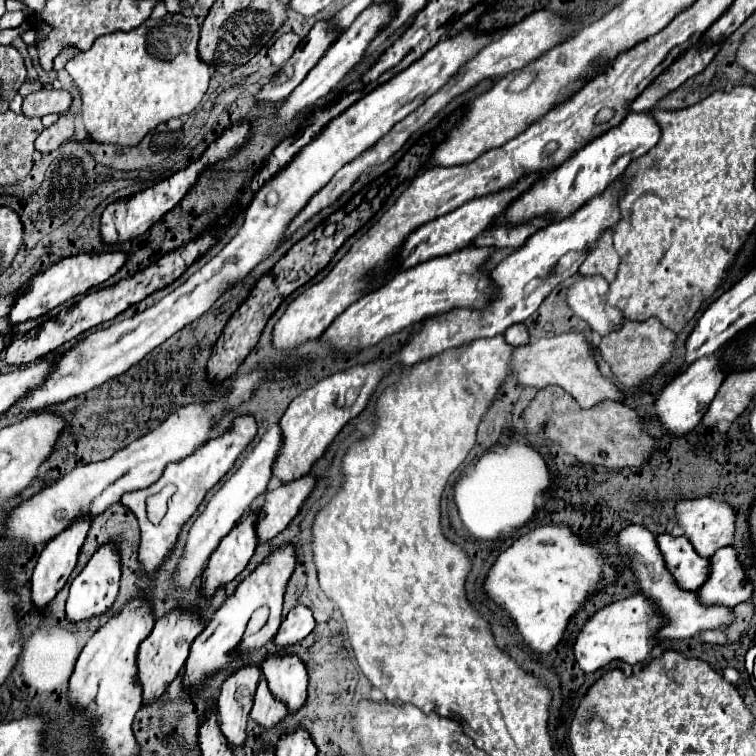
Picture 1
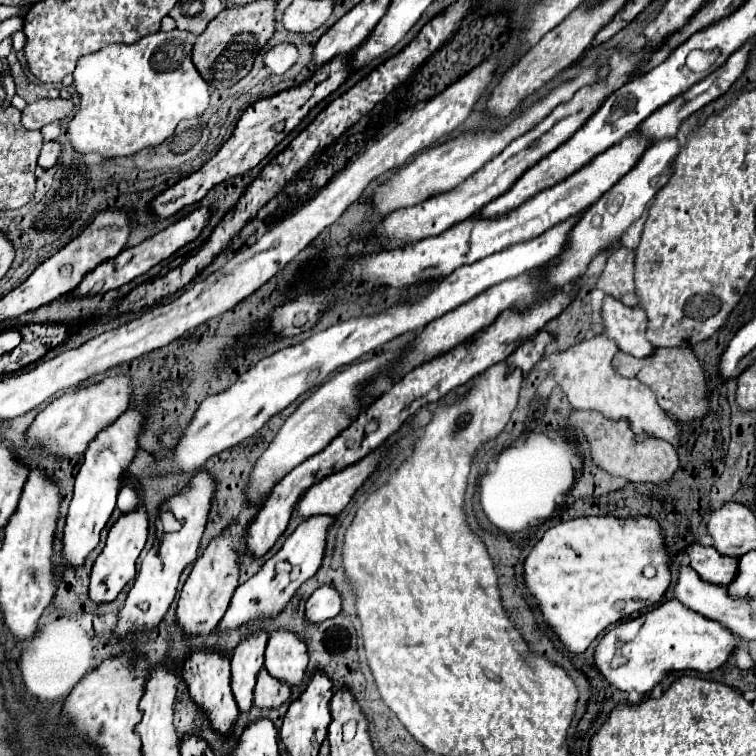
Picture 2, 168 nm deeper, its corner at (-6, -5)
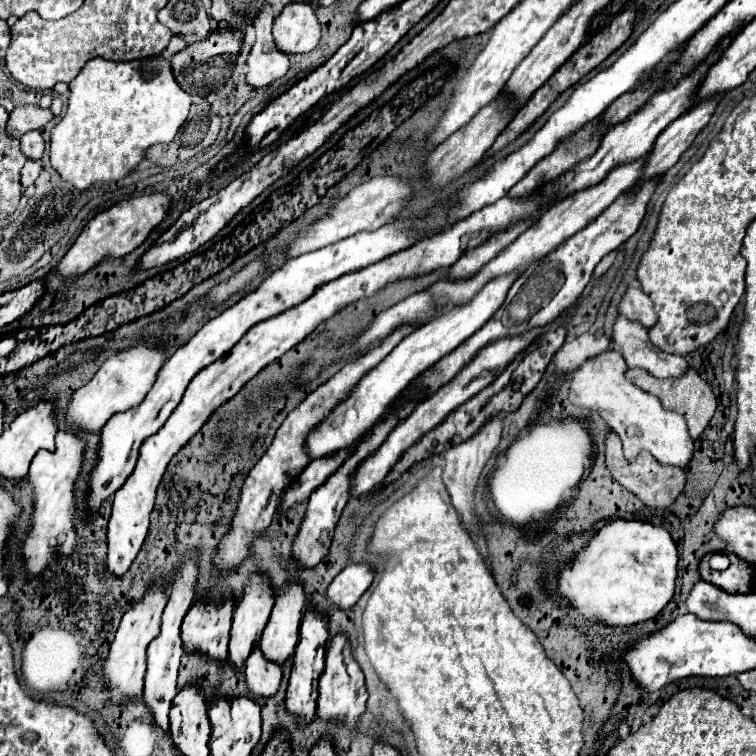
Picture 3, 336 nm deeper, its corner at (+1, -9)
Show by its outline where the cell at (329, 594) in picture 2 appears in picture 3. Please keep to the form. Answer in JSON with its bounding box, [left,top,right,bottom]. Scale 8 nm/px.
[326,565,374,609]

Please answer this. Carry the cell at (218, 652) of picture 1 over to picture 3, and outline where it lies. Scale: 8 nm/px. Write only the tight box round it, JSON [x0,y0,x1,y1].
[292,401,416,569]

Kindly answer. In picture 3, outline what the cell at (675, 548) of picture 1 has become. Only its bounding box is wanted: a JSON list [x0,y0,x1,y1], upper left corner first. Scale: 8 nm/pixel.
[698,555,752,593]

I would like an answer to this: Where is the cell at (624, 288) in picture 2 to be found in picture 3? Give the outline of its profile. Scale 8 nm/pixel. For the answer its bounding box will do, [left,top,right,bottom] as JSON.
[618,287,656,327]

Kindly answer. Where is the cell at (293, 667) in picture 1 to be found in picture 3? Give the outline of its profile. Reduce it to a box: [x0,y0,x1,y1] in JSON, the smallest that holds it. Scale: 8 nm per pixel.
[260,581,304,665]

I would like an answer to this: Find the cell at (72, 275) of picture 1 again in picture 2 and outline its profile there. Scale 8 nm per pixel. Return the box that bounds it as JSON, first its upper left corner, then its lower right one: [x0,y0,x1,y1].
[73,207,211,295]

